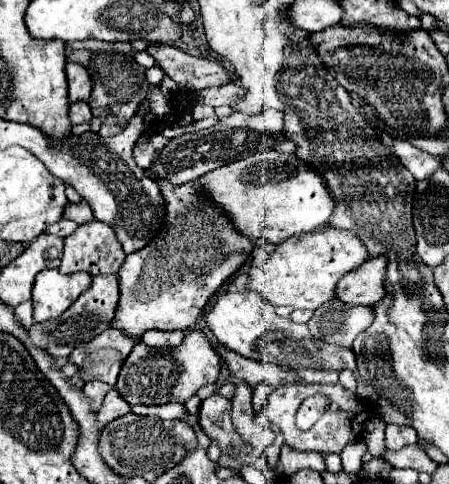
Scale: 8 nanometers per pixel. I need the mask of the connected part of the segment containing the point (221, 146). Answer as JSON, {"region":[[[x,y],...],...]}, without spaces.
{"region":[[[265,109],[259,115],[243,115],[243,113],[231,113],[229,117],[221,117],[217,125],[195,131],[195,133],[185,133],[181,137],[171,139],[159,153],[157,163],[151,167],[153,175],[159,179],[165,179],[173,185],[183,185],[189,181],[199,179],[201,175],[239,161],[243,157],[249,157],[253,153],[271,149],[275,143],[285,141],[283,137],[283,113],[275,109]]]}

